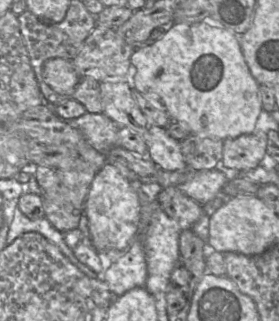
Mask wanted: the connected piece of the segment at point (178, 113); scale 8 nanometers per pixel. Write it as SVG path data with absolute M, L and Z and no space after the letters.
M203 20L196 23L175 23L166 32L166 34L151 45L137 47L130 58L132 66L135 68L133 78L134 87L150 100L157 108L168 114L172 121L185 123L192 135L208 137L212 139L233 139L244 134L251 134L257 130L258 117L263 110L261 94L259 91L260 84L252 76L242 53L239 43L239 36L231 30L223 27L219 22L210 22Z

